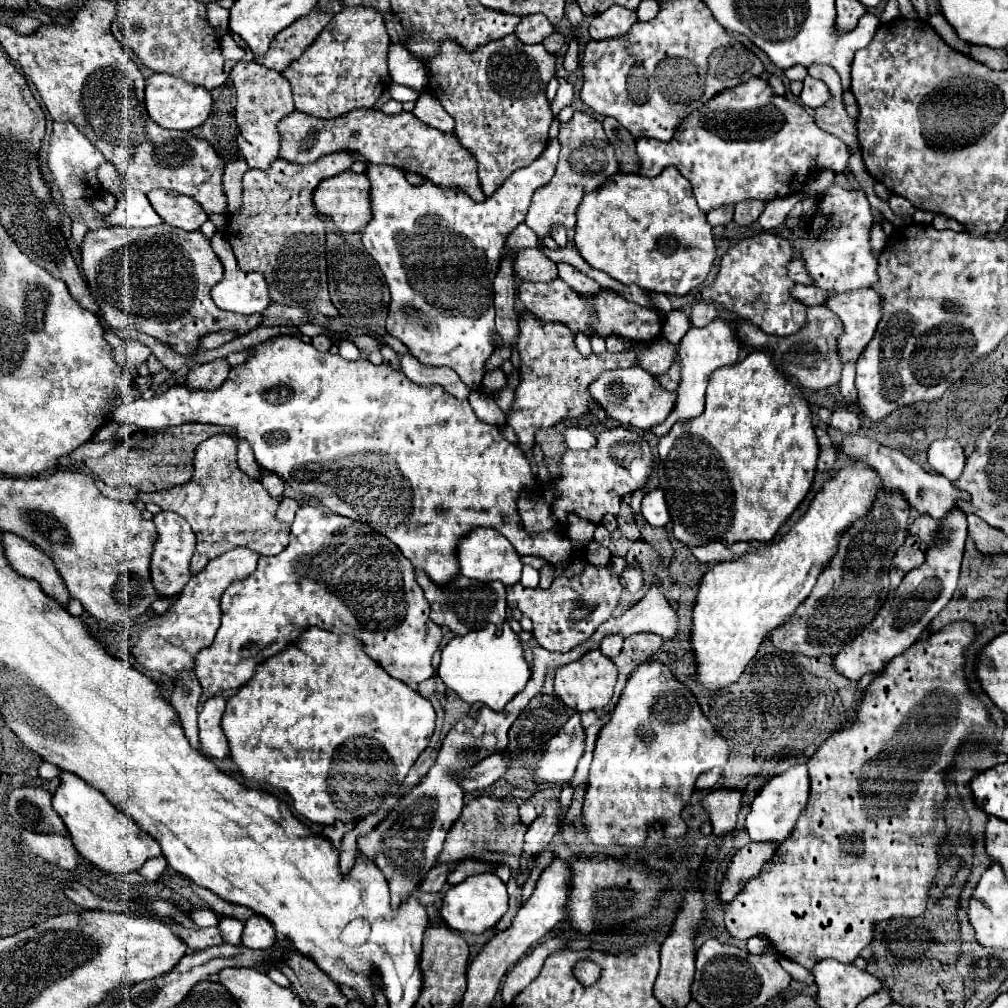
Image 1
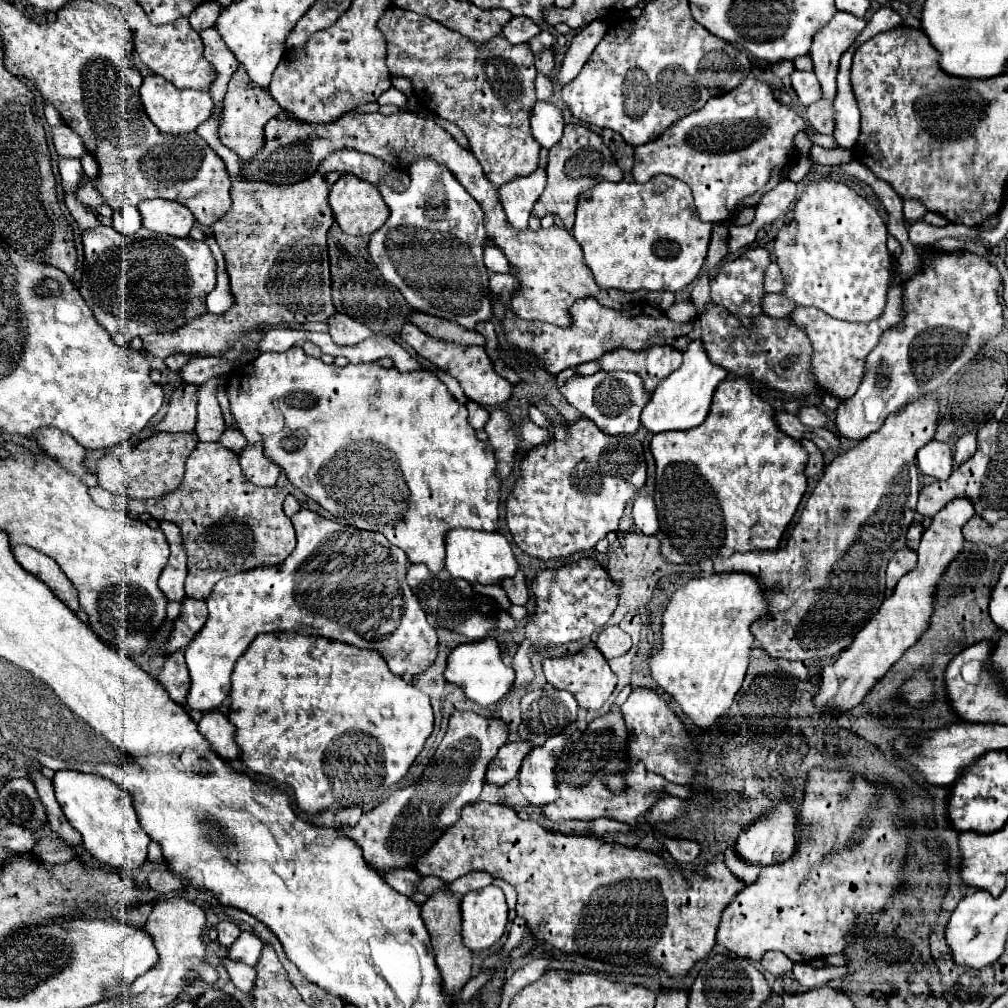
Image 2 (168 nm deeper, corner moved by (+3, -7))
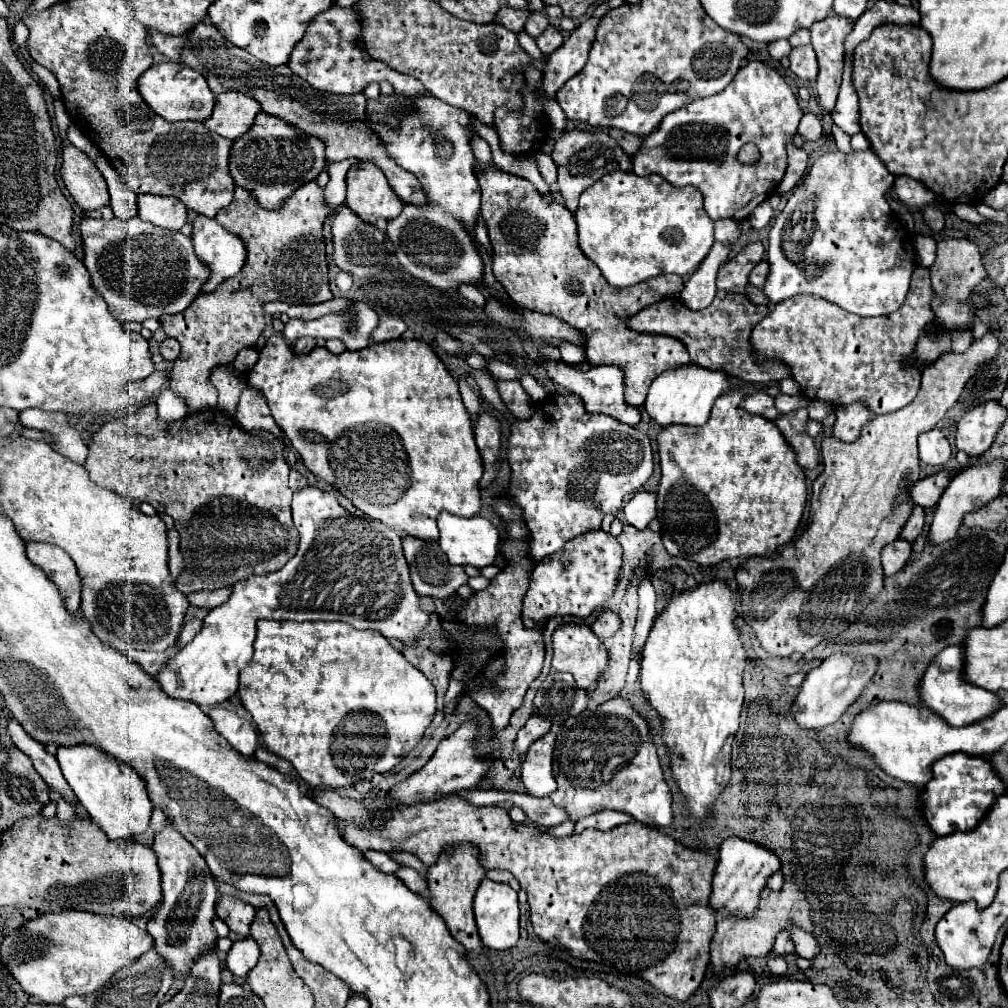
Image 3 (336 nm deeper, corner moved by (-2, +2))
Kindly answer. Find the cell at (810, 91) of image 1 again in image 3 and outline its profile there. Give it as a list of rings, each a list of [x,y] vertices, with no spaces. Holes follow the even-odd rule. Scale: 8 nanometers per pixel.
[[[812,45],[794,47],[790,53],[790,69],[804,81],[816,81],[818,77],[818,63]]]

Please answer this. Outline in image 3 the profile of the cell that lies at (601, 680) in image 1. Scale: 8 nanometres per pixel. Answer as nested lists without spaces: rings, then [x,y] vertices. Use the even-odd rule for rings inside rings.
[[[562,625],[562,627],[558,627],[552,635],[552,645],[554,645],[552,669],[572,673],[576,685],[582,687],[584,691],[588,691],[592,687],[592,683],[596,683],[604,675],[604,671],[608,669],[608,651],[588,625]]]

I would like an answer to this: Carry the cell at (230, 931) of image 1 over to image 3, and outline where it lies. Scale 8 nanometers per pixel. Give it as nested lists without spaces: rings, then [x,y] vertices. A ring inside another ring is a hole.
[[[220,897],[216,915],[230,927],[230,931],[234,931],[236,935],[248,937],[250,923],[256,915],[256,909],[240,899],[234,899],[234,897]]]

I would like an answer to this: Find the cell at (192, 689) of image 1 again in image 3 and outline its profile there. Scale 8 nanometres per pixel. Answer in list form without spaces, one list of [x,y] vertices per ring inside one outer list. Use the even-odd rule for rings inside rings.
[[[190,621],[190,623],[186,623],[186,625],[182,627],[182,631],[180,631],[180,635],[178,635],[176,647],[182,649],[182,647],[184,647],[200,629],[202,629],[202,621]]]

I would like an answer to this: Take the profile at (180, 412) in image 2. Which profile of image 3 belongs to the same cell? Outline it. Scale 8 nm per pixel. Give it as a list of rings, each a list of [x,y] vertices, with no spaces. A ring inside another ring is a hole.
[[[308,181],[276,211],[264,209],[248,189],[238,185],[234,201],[216,215],[216,221],[224,229],[244,241],[248,257],[242,271],[226,279],[214,293],[202,293],[186,311],[166,315],[160,321],[166,337],[174,337],[182,345],[169,384],[170,389],[186,401],[188,413],[216,409],[218,391],[208,383],[210,373],[222,363],[232,363],[238,351],[256,343],[256,335],[264,331],[266,303],[286,301],[290,305],[314,305],[334,299],[328,287],[326,241],[322,233],[324,221],[332,211],[322,187],[316,181]]]

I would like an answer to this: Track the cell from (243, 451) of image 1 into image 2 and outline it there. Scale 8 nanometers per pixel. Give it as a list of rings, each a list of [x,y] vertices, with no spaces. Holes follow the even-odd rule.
[[[231,426],[225,428],[225,432],[223,432],[223,436],[219,440],[221,440],[223,446],[227,446],[233,452],[241,452],[245,448],[245,442],[247,442],[245,436],[237,428],[231,428]]]

